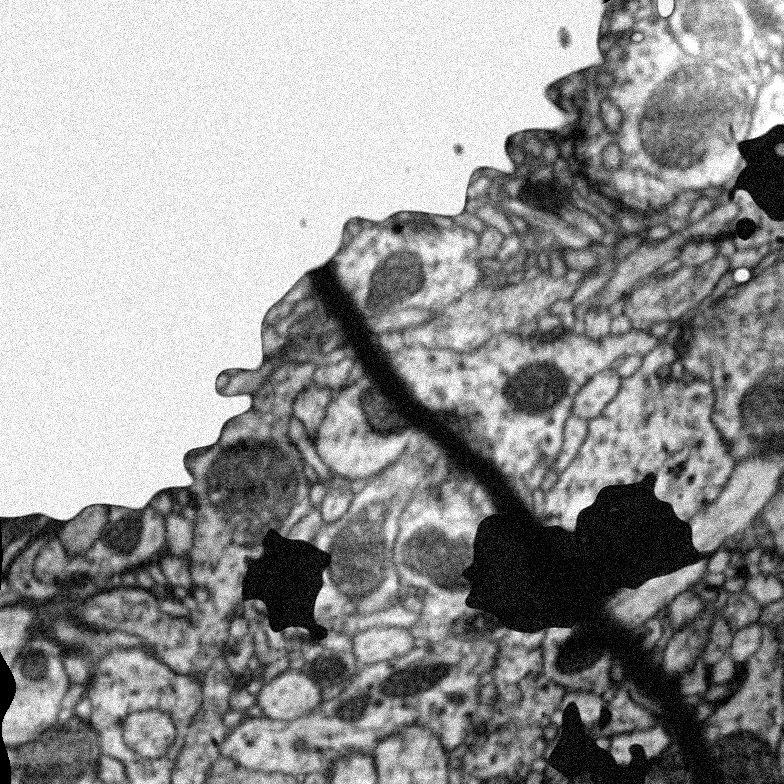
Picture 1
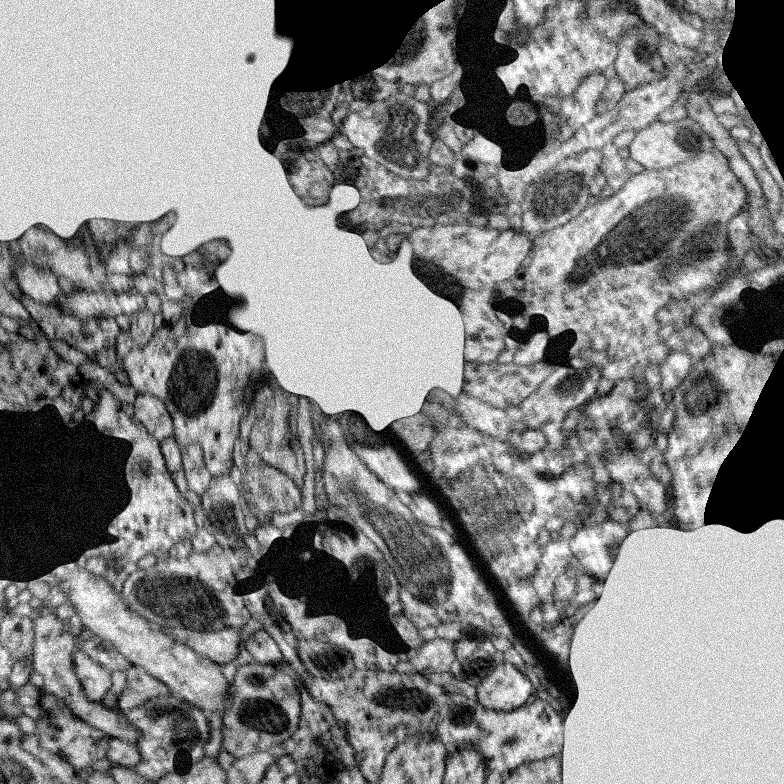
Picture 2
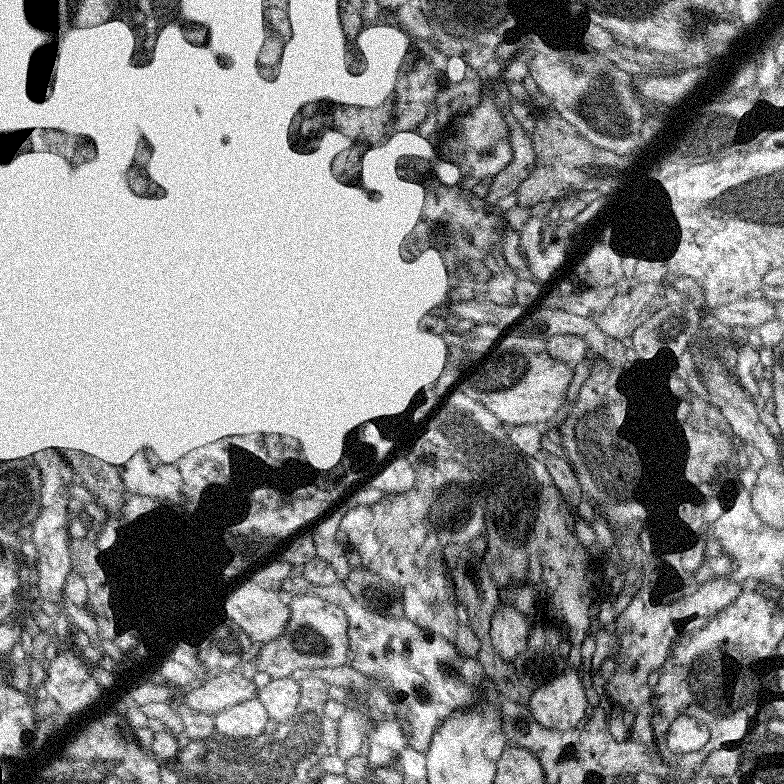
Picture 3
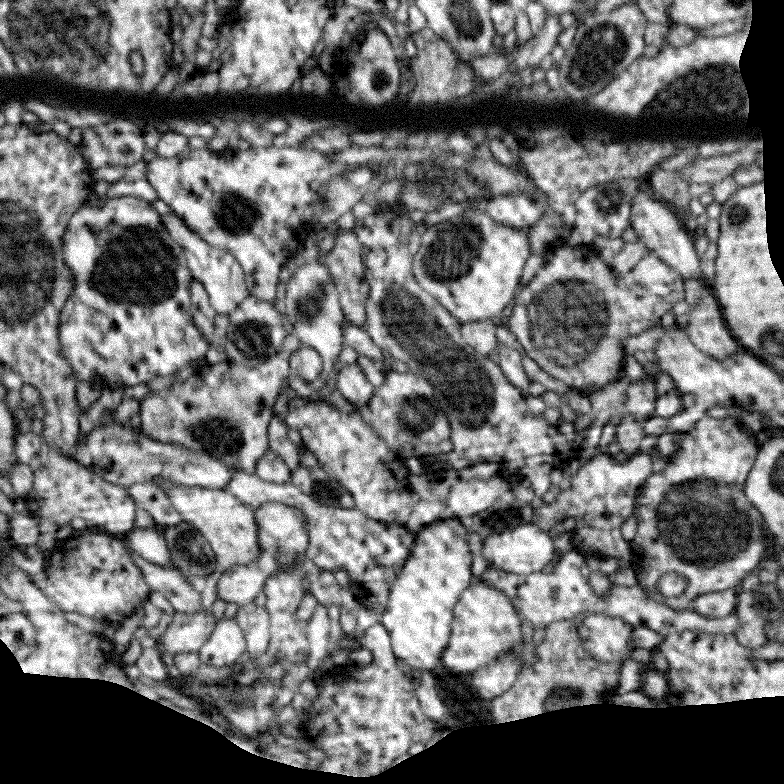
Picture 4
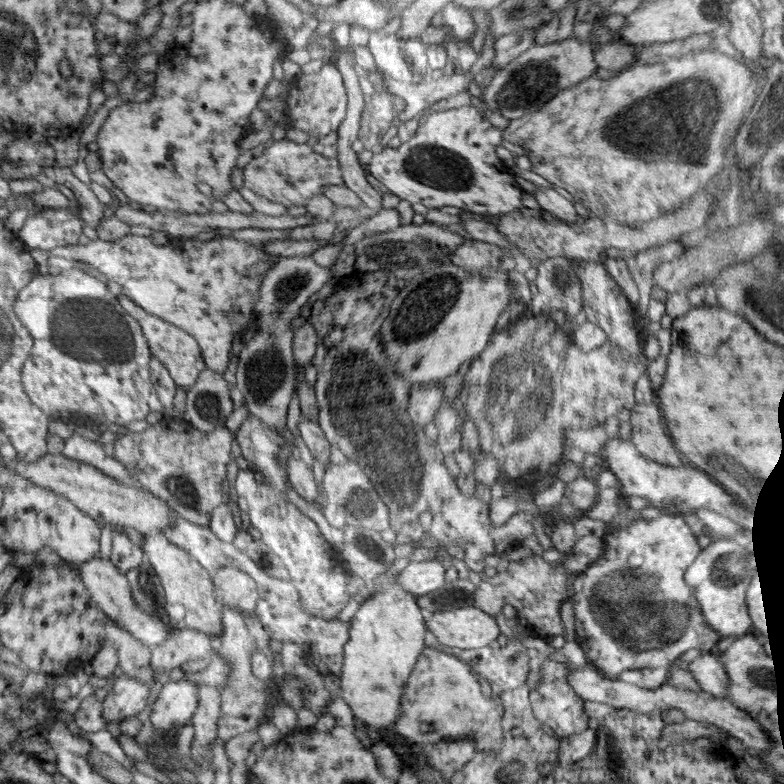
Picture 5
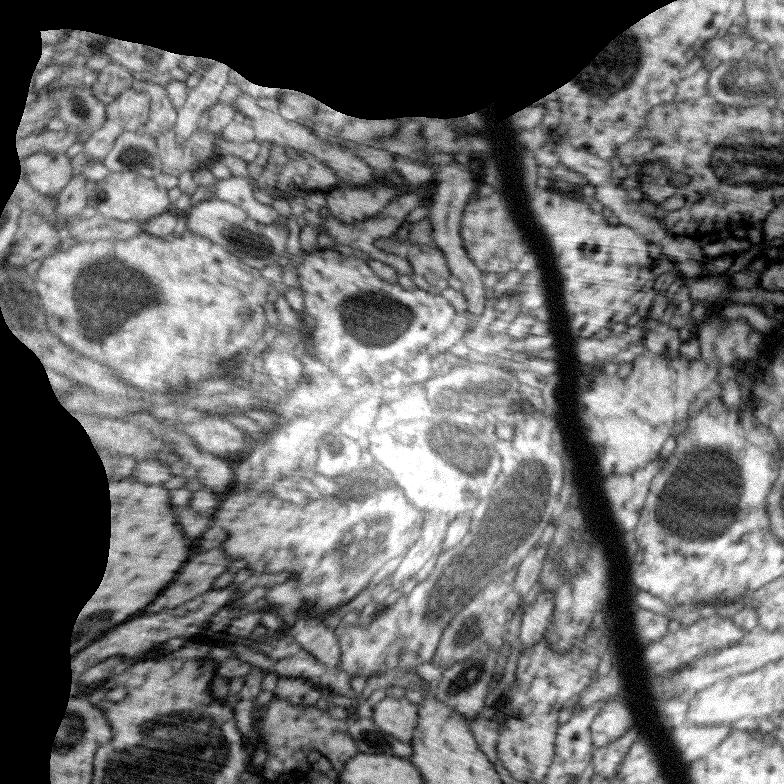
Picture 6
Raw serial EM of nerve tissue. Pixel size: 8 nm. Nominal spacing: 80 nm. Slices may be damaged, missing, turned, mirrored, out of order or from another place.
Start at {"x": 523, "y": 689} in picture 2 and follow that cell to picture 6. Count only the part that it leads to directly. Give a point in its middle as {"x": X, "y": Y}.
{"x": 388, "y": 779}

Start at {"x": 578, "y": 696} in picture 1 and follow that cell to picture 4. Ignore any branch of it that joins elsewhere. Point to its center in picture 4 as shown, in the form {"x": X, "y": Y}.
{"x": 255, "y": 620}

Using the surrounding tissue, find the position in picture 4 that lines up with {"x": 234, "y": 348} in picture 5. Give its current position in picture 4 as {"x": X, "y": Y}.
{"x": 279, "y": 268}

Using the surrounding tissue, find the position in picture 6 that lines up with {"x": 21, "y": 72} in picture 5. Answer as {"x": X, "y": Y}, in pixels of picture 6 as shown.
{"x": 726, "y": 177}

